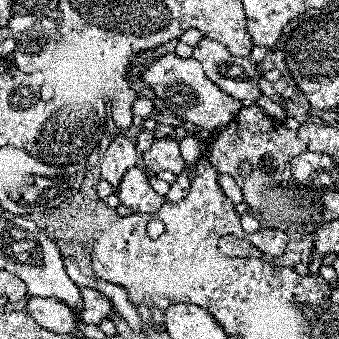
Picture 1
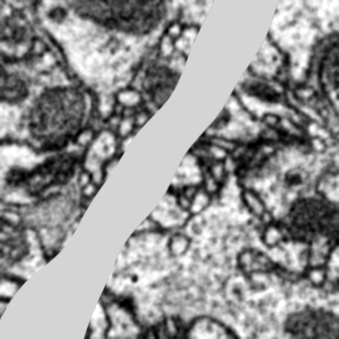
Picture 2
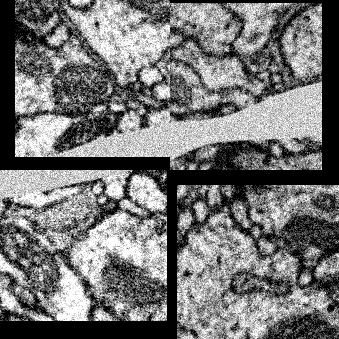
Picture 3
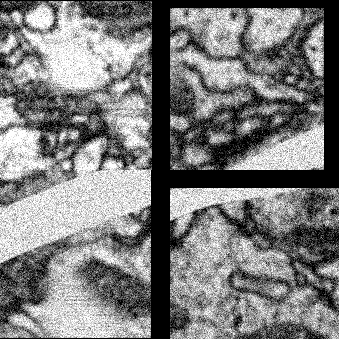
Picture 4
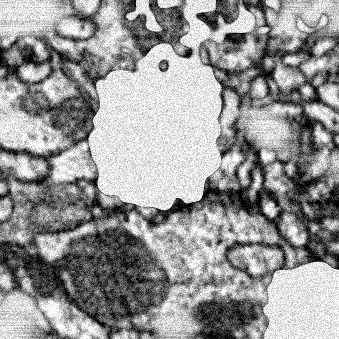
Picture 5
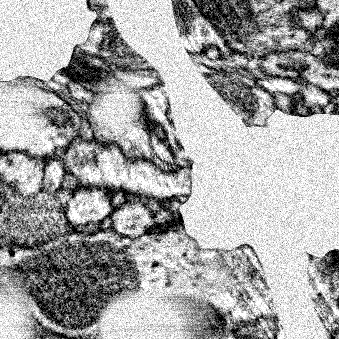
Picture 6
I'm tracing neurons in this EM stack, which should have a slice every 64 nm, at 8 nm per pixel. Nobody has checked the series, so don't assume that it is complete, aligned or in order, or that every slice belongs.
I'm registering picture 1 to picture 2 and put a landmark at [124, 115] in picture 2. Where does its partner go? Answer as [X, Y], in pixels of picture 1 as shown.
[140, 126]

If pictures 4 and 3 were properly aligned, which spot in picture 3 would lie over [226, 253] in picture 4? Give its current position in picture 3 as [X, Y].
[231, 259]

